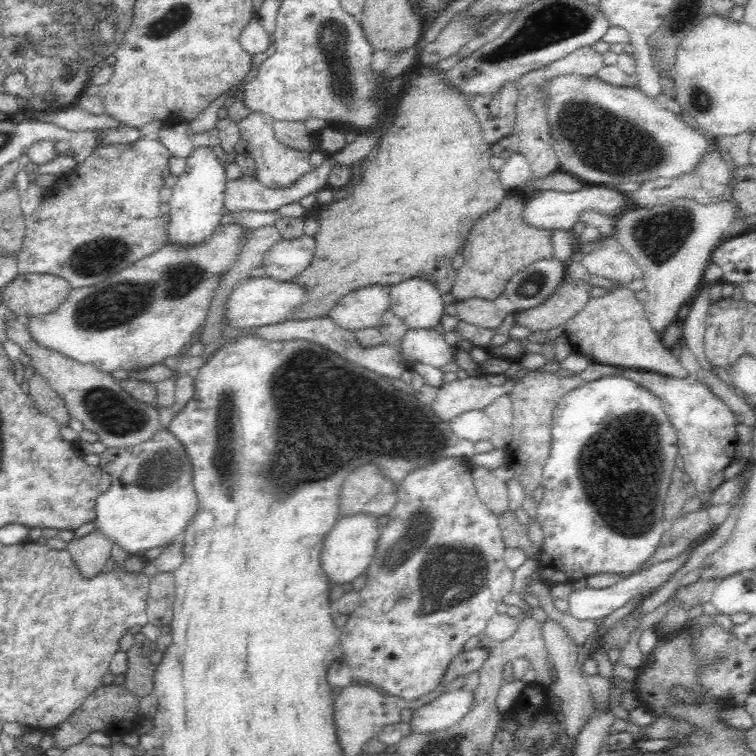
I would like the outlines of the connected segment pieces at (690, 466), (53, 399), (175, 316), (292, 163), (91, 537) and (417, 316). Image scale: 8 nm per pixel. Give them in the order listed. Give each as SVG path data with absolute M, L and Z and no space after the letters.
M622 370L620 376L638 382L638 385L648 389L660 399L669 421L677 430L679 456L682 457L685 473L696 489L696 498L702 506L699 510L708 508L714 490L710 480L736 457L738 440L734 413L695 377L674 378L660 373L638 372L638 370Z
M34 373L29 381L29 396L34 401L36 408L44 413L50 419L54 420L60 425L68 425L71 419L66 403L58 396L56 391L46 382L46 379Z
M233 223L224 226L218 225L216 230L212 232L210 238L206 239L206 242L198 242L196 243L196 246L190 246L190 248L182 246L179 243L168 242L160 250L156 250L156 252L152 252L152 254L148 254L148 256L133 262L130 266L126 266L125 269L106 278L104 282L99 282L92 286L85 286L81 289L71 289L68 298L58 306L58 309L54 310L52 314L26 319L28 320L28 330L30 331L31 337L34 339L34 342L37 342L44 347L51 348L76 362L94 365L94 367L98 367L102 372L110 374L115 370L143 371L149 366L163 362L165 358L176 356L180 354L184 346L190 342L194 333L202 332L204 323L210 312L210 302L213 299L215 292L218 290L221 278L231 269L231 266L234 266L243 246L253 232L253 229L244 228Z
M252 112L250 117L241 120L237 125L241 138L246 140L245 153L256 160L257 180L266 188L285 189L294 184L296 180L300 180L302 176L309 174L313 168L310 166L309 154L306 151L288 148L276 140L273 121L270 116Z
M95 528L90 534L68 542L66 549L82 576L93 578L106 569L112 548L113 543Z
M419 276L389 286L391 312L410 329L430 329L445 315L437 286Z

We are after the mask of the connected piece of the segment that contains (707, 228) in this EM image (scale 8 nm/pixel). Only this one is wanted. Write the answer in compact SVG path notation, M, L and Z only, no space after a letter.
M678 199L668 204L646 207L632 207L624 211L616 222L616 227L611 237L615 238L622 248L638 263L643 270L643 281L645 282L649 297L644 302L645 312L650 327L656 335L662 337L666 328L678 319L679 308L686 304L688 298L693 298L695 293L703 285L702 274L709 264L710 252L718 246L724 238L724 232L732 220L737 218L738 207L734 201L718 199L709 205L694 203L692 199Z

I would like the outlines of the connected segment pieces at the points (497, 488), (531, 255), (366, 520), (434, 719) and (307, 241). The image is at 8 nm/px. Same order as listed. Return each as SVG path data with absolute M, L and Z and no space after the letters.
M474 468L471 472L474 488L478 498L484 505L500 516L508 508L508 491L504 481L501 481L496 475L486 468Z
M509 191L494 210L478 216L461 247L463 265L456 271L451 293L457 301L483 298L493 301L503 294L506 283L530 263L553 256L552 233L528 224L522 216L524 200Z
M364 512L339 518L324 540L324 548L322 548L320 558L321 567L330 583L340 585L346 582L352 583L355 578L366 573L368 565L376 554L382 525L382 519L366 515Z
M464 689L449 690L431 702L412 710L405 733L438 732L456 724L470 710L473 692Z
M306 234L300 238L282 239L266 252L262 267L274 280L286 282L310 266L315 253L315 240Z

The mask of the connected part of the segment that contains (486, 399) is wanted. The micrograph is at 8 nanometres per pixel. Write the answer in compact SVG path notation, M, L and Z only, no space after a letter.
M484 376L456 379L439 387L430 404L433 411L444 421L469 410L484 410L495 398L513 389L512 381L502 386L488 383Z

